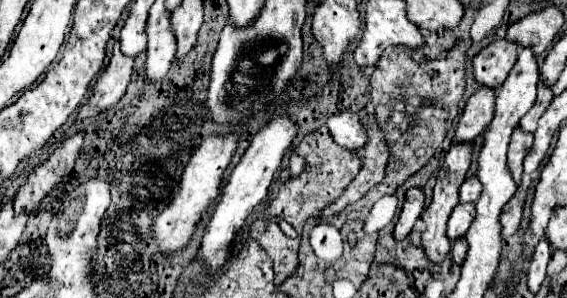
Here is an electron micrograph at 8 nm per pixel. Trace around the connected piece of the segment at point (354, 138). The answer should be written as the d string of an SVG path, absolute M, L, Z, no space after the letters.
M343 112L337 116L331 116L327 120L327 128L333 136L333 140L347 150L355 150L359 152L361 148L367 146L369 136L367 136L367 128L361 122L361 118L353 112Z

